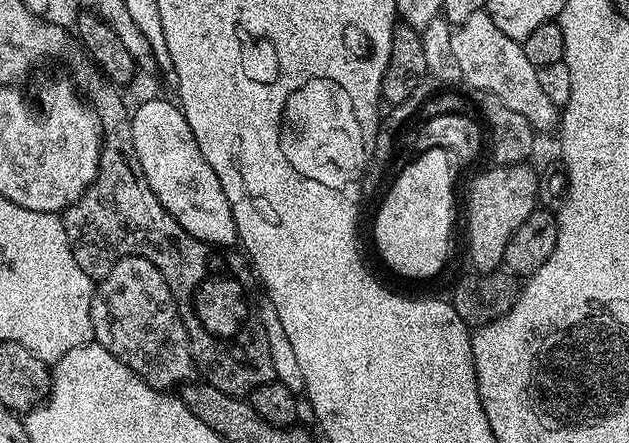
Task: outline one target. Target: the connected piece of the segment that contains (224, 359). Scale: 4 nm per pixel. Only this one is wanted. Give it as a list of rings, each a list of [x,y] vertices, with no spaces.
[[[102,86],[92,93],[92,100],[90,99],[95,115],[103,127],[103,147],[99,150],[99,168],[95,174],[95,182],[61,215],[67,244],[71,246],[73,257],[93,281],[105,278],[117,261],[130,255],[139,255],[145,261],[157,265],[161,277],[165,277],[165,285],[169,285],[177,301],[177,309],[191,342],[191,355],[195,358],[198,374],[225,393],[250,396],[257,385],[265,385],[275,379],[273,357],[269,357],[269,337],[265,337],[265,329],[259,320],[260,304],[255,303],[257,279],[253,268],[238,250],[235,252],[235,249],[213,247],[210,243],[193,237],[193,233],[181,229],[177,220],[165,209],[165,205],[157,201],[157,193],[149,189],[149,181],[145,181],[141,161],[137,161],[137,149],[133,149],[129,107],[123,104],[123,99],[119,96],[122,94],[114,86]]]

